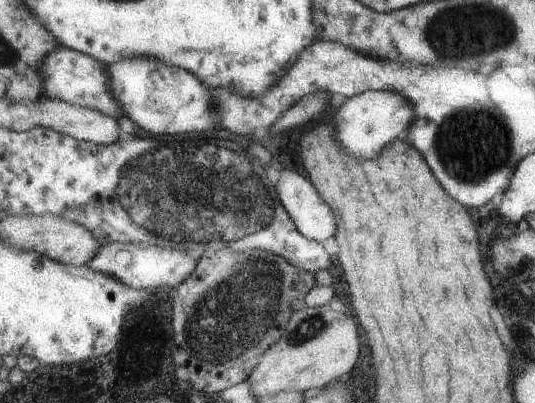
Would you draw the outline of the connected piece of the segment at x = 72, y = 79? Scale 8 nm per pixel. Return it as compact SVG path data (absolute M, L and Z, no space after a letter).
M59 44L55 52L45 61L40 75L45 76L42 97L46 99L58 99L73 105L99 110L110 118L124 116L124 110L112 91L111 76L108 75L107 66L99 59L92 58L91 55L82 54L80 51Z

